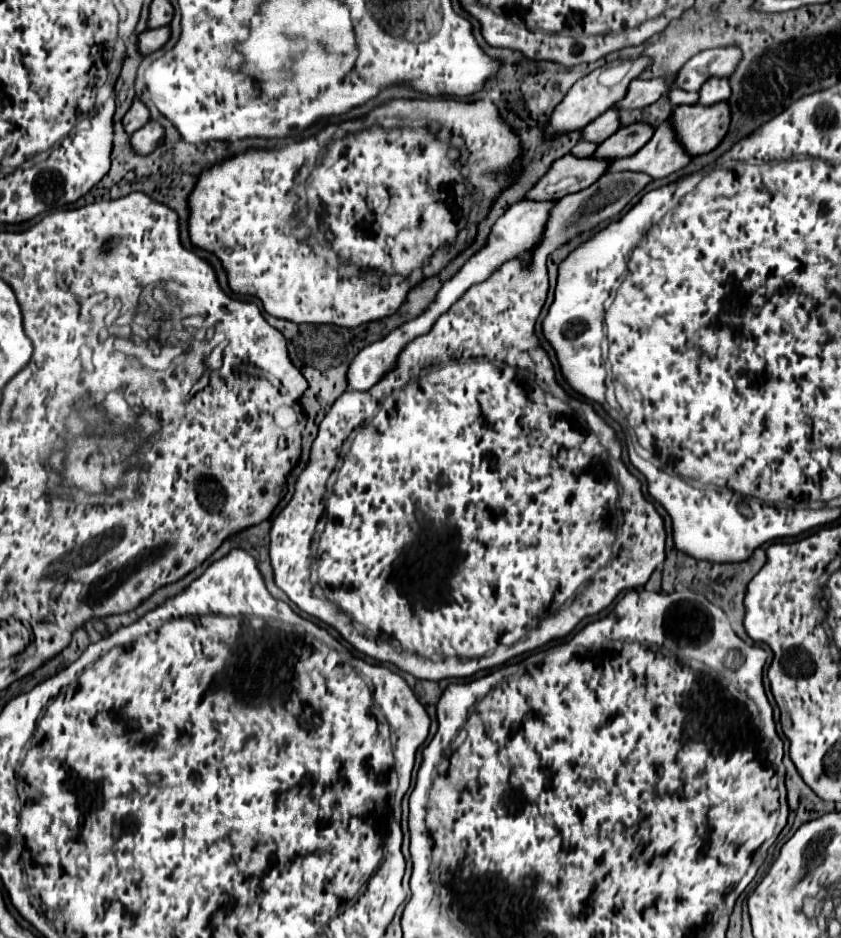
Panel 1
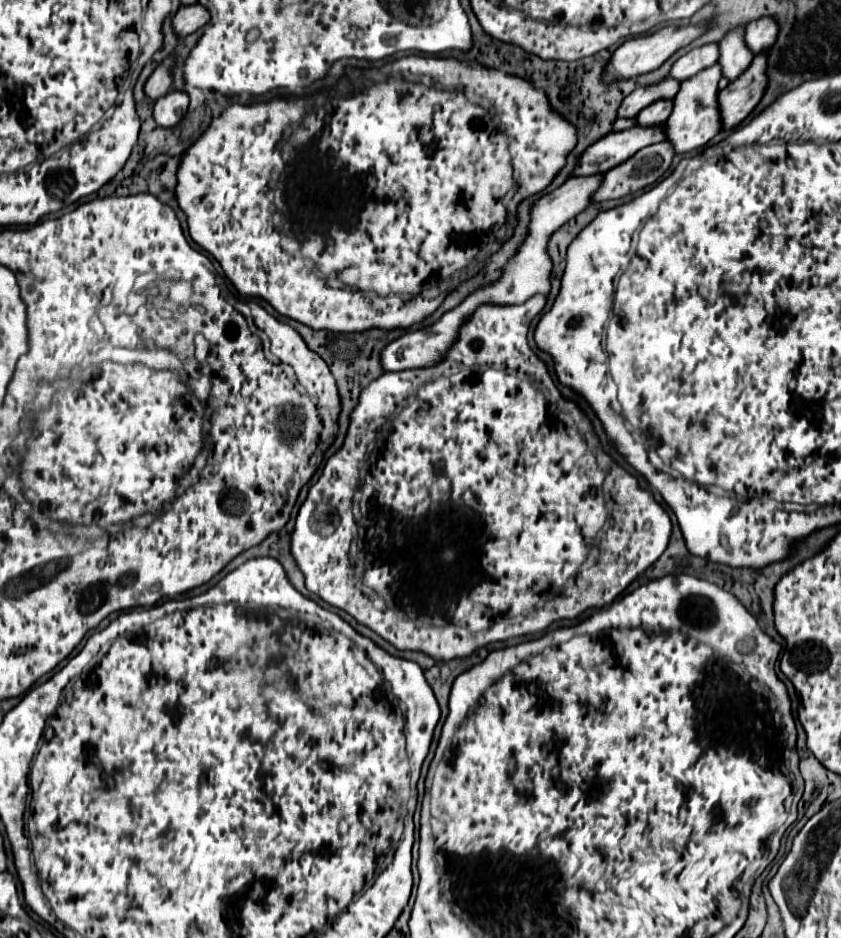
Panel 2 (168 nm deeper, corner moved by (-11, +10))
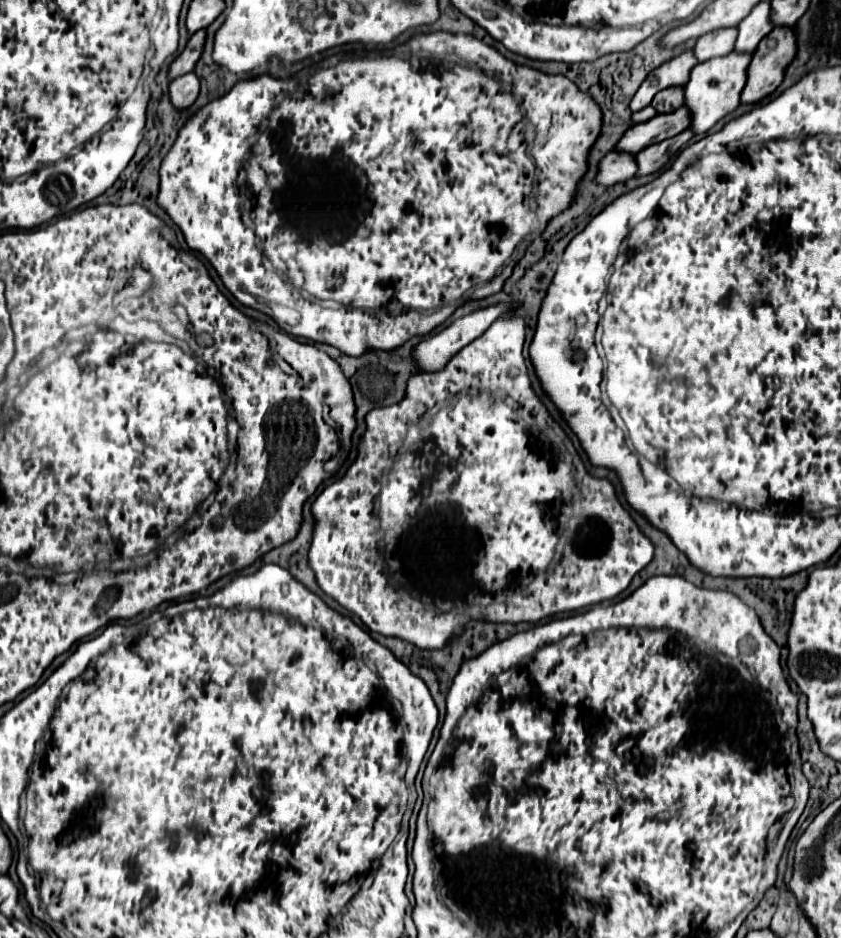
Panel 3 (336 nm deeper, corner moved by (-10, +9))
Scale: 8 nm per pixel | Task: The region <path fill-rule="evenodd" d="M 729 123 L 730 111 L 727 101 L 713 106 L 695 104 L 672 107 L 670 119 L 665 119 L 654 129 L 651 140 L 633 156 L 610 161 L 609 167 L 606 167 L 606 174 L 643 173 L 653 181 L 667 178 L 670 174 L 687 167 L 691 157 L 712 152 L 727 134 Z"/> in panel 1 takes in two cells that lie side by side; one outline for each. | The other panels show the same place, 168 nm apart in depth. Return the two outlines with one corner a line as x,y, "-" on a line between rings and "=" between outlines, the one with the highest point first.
727,101
713,106
675,106
670,113
674,139
689,157
712,152
727,134
729,123
=
665,119
654,129
651,140
639,152
627,158
610,161
606,174
643,173
654,181
682,170
690,164
690,160
691,157
674,139
670,119

